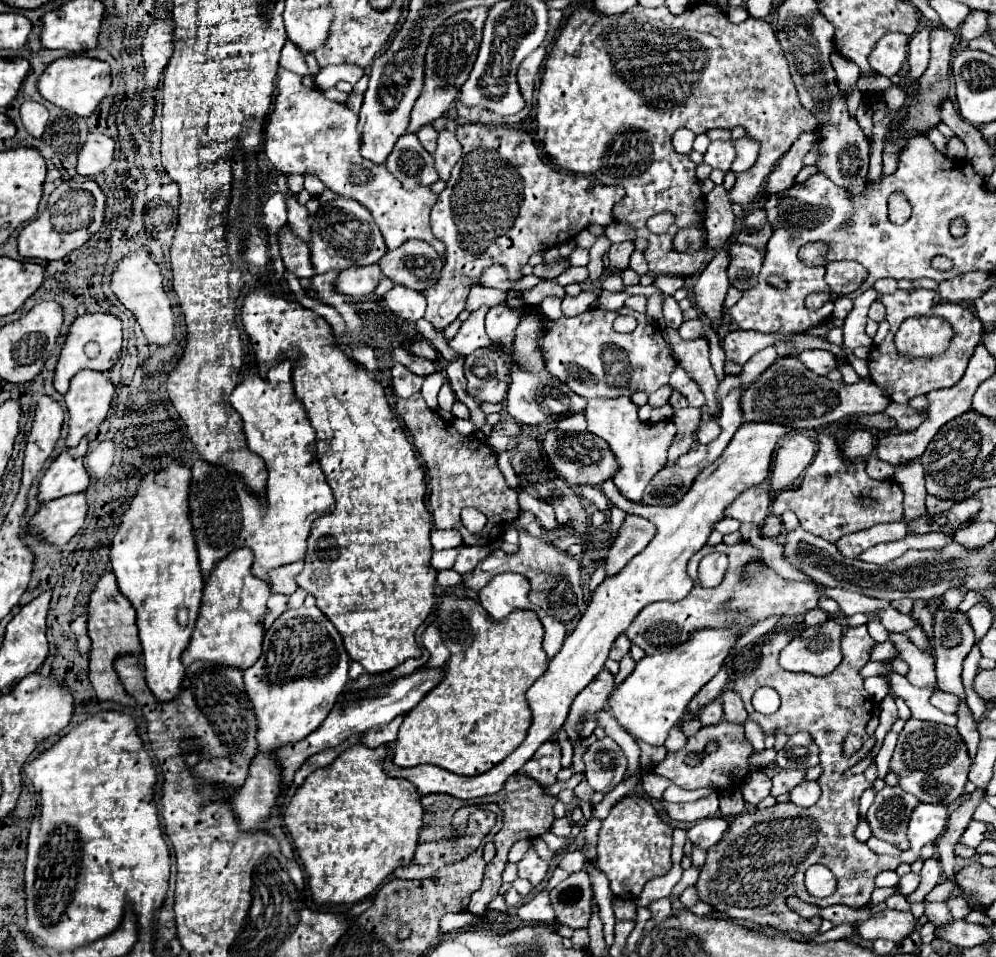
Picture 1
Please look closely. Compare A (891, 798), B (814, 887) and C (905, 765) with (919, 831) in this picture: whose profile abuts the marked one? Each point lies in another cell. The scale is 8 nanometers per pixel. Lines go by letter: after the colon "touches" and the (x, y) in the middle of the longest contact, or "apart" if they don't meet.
A: touches (907, 828)
B: apart
C: touches (935, 803)

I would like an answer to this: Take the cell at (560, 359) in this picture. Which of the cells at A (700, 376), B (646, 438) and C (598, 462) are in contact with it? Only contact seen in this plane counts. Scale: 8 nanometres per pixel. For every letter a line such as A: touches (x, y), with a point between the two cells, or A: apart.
A: touches (669, 347)
B: touches (608, 397)
C: apart

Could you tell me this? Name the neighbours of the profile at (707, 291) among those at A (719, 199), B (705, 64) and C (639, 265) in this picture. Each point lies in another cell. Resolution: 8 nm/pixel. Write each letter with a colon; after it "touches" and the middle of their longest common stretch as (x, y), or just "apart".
A: touches (720, 249)
B: touches (704, 264)
C: apart

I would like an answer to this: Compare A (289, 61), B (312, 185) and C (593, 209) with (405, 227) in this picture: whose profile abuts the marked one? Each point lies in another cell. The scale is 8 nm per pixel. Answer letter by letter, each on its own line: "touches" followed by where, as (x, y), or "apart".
A: touches (290, 70)
B: touches (318, 178)
C: touches (431, 228)

